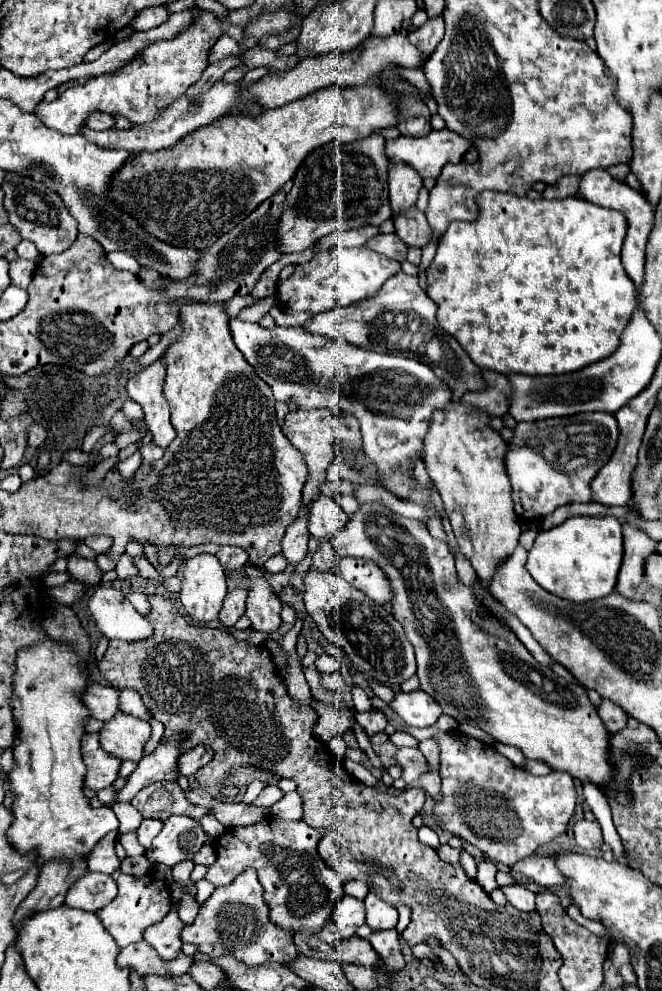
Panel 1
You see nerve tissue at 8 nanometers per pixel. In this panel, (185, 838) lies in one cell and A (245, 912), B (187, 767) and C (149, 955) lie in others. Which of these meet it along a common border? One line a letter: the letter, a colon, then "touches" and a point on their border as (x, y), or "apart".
A: apart
B: apart
C: apart

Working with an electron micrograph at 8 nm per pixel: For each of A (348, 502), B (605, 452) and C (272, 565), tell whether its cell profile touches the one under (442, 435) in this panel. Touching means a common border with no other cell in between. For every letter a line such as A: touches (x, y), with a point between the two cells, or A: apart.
A: apart
B: touches (510, 483)
C: apart

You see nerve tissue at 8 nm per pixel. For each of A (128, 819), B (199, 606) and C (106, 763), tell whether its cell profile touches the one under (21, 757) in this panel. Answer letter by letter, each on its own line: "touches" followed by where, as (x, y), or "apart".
A: touches (116, 817)
B: apart
C: touches (82, 759)

